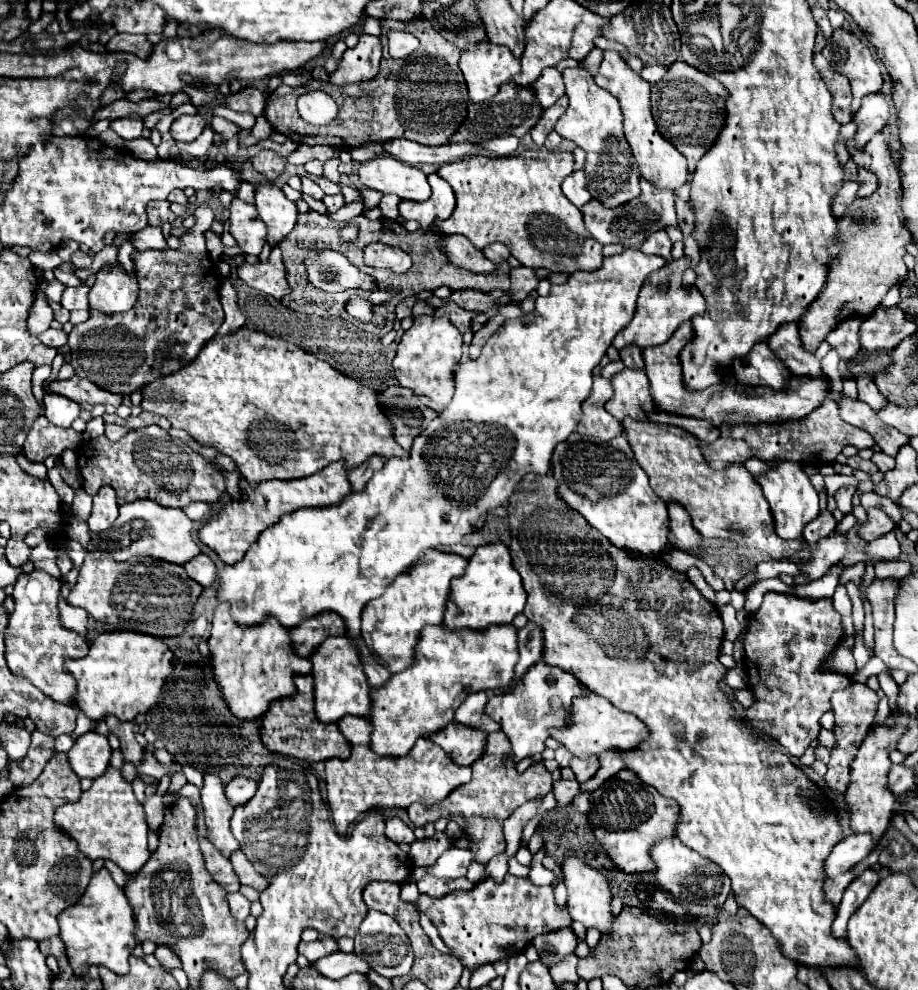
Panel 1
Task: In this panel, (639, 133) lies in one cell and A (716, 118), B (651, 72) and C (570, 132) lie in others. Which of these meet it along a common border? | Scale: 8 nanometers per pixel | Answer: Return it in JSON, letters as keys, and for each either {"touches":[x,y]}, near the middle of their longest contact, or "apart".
{"A":{"touches":[663,137]},"B":{"touches":[645,79]},"C":{"touches":[622,122]}}

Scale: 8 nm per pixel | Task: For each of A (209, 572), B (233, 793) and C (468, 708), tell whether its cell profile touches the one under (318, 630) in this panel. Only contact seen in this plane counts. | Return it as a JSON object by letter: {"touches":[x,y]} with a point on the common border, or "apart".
{"A":"apart","B":"apart","C":"apart"}

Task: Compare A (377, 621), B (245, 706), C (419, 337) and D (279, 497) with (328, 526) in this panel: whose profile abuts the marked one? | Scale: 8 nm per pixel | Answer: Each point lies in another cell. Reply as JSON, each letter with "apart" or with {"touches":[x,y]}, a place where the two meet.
{"A":{"touches":[391,583]},"B":{"touches":[254,623]},"C":{"touches":[453,385]},"D":{"touches":[285,514]}}

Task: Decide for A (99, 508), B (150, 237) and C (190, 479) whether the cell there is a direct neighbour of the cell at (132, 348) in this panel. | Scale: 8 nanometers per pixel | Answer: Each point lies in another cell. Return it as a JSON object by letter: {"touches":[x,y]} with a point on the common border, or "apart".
{"A":"apart","B":{"touches":[151,249]},"C":"apart"}

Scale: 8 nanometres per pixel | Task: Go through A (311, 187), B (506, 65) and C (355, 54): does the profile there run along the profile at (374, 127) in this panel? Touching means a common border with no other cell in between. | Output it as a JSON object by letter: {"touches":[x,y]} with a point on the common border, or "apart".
{"A":"apart","B":{"touches":[463,77]},"C":{"touches":[359,81]}}

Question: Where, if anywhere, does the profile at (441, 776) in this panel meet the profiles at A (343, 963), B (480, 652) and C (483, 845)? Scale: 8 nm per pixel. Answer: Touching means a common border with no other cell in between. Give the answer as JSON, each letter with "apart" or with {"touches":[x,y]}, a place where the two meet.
{"A":"apart","B":{"touches":[389,755]},"C":{"touches":[446,795]}}

